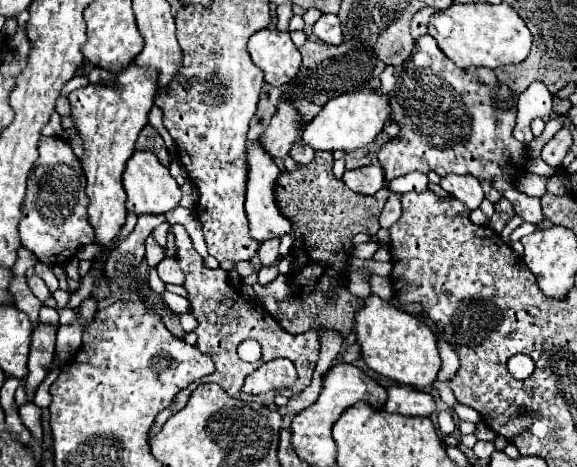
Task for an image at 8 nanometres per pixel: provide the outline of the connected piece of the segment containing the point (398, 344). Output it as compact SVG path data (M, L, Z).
M373 294L365 300L365 310L355 314L355 334L363 360L377 374L413 388L425 388L435 382L441 368L437 338L417 316L405 314Z

